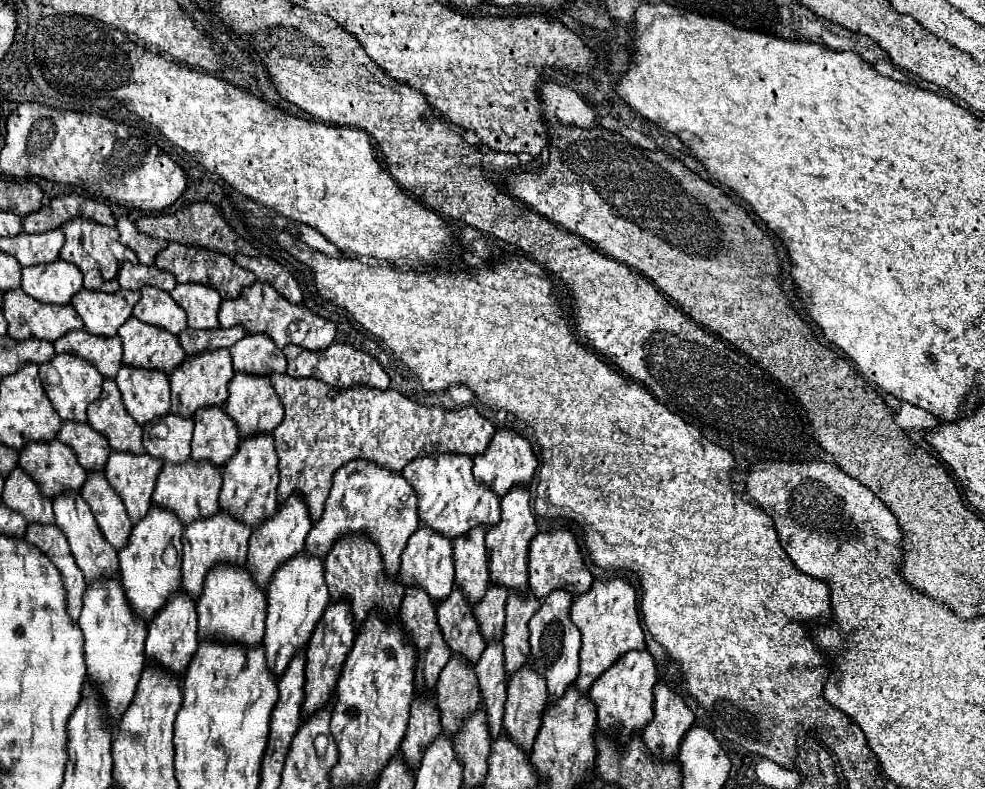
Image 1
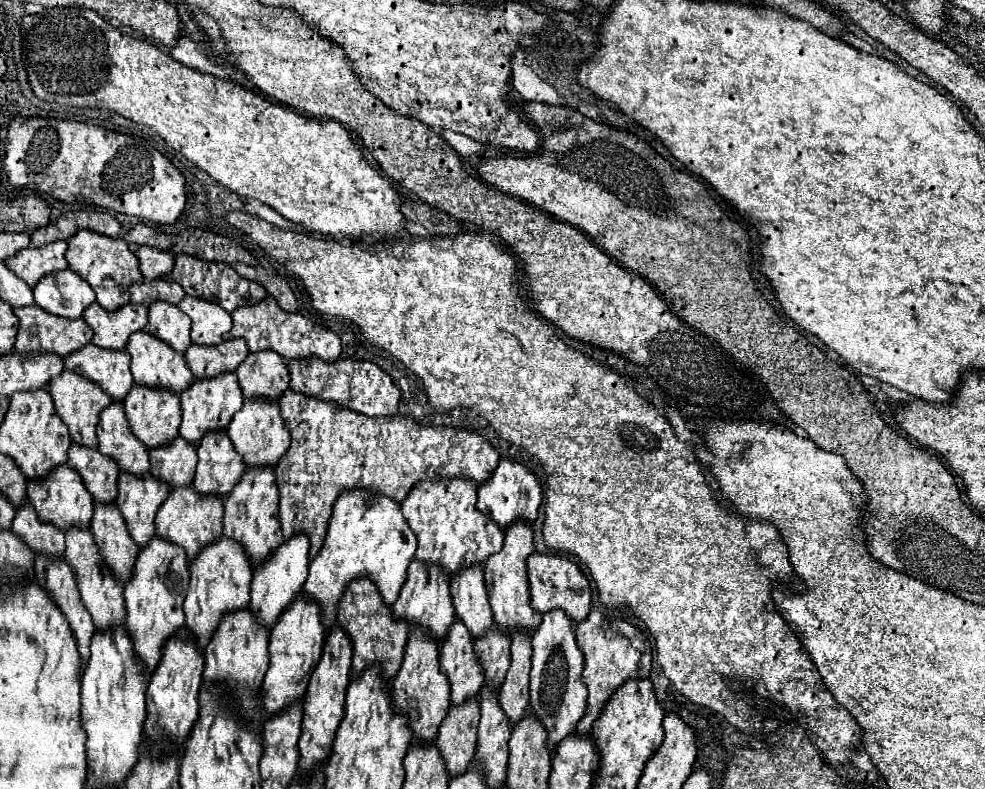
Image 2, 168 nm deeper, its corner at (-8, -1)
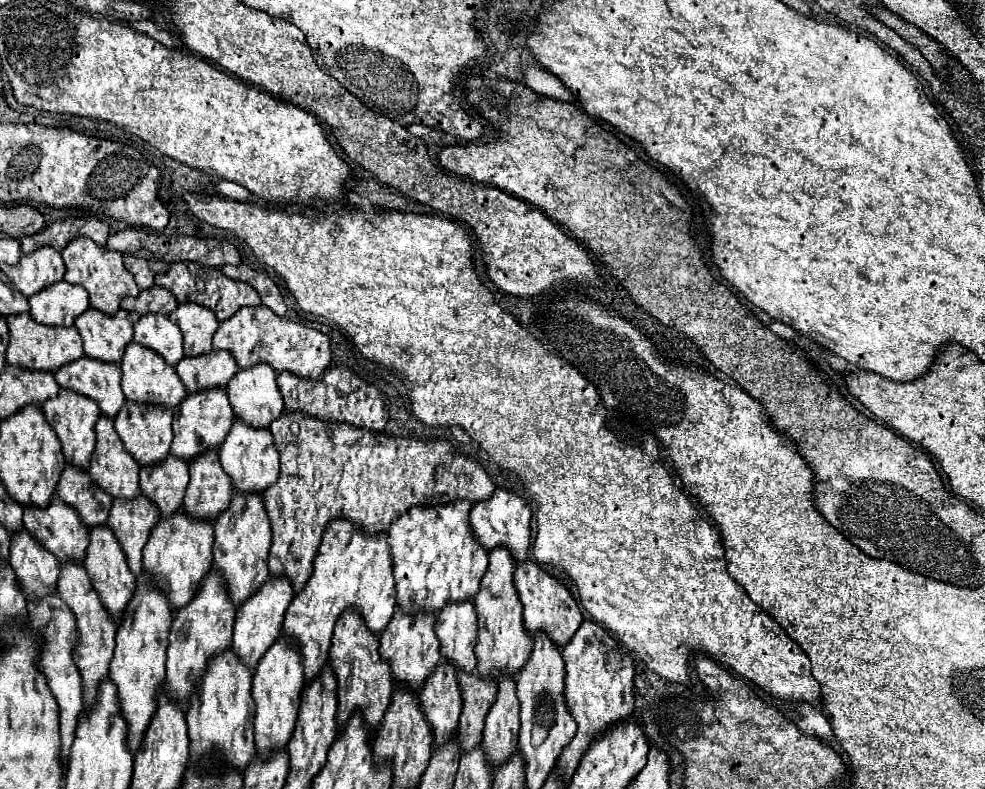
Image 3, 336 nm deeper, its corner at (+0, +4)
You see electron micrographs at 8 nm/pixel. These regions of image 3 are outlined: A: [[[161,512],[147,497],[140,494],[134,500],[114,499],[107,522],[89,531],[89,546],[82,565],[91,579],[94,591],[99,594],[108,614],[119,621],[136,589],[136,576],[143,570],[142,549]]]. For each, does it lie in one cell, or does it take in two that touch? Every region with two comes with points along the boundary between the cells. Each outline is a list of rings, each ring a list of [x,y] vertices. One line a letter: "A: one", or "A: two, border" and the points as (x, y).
A: two, border (105, 524), (110, 526), (124, 553), (128, 568), (135, 576)

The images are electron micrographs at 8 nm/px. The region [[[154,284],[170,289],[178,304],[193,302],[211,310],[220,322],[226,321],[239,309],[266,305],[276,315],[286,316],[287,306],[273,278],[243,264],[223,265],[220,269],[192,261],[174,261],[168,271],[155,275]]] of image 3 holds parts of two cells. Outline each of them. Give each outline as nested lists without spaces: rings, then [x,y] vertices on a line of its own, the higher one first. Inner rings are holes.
[[[174,261],[170,263],[168,271],[155,275],[154,284],[170,289],[175,295],[178,304],[193,302],[211,310],[220,322],[226,321],[239,309],[261,305],[261,297],[256,289],[245,281],[235,281],[221,271],[207,265],[192,261]]]
[[[227,264],[220,269],[227,277],[231,277],[235,281],[245,281],[245,284],[254,287],[256,293],[259,293],[259,297],[261,297],[262,304],[271,309],[272,313],[286,316],[287,306],[284,303],[283,295],[269,275],[243,264]]]

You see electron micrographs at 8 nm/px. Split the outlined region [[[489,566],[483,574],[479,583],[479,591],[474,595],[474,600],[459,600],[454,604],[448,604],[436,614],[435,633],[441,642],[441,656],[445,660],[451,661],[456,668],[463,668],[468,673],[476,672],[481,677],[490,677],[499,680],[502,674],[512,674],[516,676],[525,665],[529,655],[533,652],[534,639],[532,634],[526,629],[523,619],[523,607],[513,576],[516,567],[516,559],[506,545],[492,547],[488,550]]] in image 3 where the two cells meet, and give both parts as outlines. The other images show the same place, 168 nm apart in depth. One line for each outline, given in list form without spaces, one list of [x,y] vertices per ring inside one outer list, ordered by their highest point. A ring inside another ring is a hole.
[[[506,545],[492,547],[488,550],[489,566],[479,583],[479,591],[472,600],[478,617],[477,644],[475,656],[477,656],[476,670],[481,677],[490,677],[499,680],[502,674],[516,676],[525,665],[529,655],[533,652],[534,639],[526,629],[523,619],[523,607],[513,576],[516,567],[516,559]]]
[[[472,600],[448,604],[436,614],[435,633],[441,642],[441,656],[456,668],[476,672],[478,617]]]

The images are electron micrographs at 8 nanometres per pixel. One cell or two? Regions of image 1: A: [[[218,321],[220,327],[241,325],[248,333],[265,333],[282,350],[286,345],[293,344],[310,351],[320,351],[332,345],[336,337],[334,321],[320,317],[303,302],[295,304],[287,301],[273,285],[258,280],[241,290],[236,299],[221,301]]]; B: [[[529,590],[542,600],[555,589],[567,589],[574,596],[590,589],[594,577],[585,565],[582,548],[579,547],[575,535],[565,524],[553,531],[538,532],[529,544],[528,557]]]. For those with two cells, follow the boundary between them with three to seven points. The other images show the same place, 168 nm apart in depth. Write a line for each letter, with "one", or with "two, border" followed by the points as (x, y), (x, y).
A: one
B: one

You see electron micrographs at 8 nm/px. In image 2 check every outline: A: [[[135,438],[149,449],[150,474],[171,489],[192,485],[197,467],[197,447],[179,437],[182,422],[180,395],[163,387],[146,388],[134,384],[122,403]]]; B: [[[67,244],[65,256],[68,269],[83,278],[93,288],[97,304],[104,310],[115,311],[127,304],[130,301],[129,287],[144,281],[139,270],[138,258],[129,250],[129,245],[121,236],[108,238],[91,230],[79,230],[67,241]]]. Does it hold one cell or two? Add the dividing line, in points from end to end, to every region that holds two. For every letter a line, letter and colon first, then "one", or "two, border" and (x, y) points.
A: two, border (178, 437), (163, 445), (152, 447), (149, 450)
B: one

